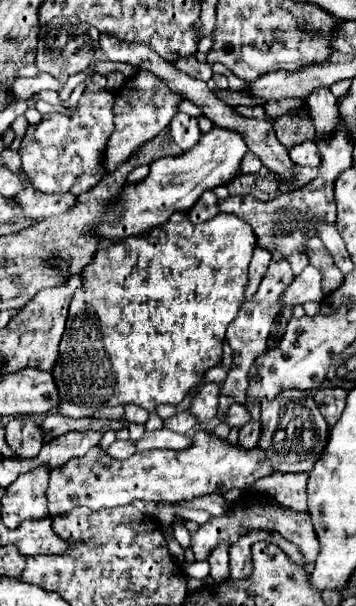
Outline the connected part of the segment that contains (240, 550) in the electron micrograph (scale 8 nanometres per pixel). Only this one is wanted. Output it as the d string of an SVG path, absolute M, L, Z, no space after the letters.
M249 530L247 534L243 534L229 550L229 570L231 570L231 580L243 580L249 578L253 572L253 564L251 564L251 546L253 542L259 540L267 540L267 542L275 542L275 532L269 530Z

